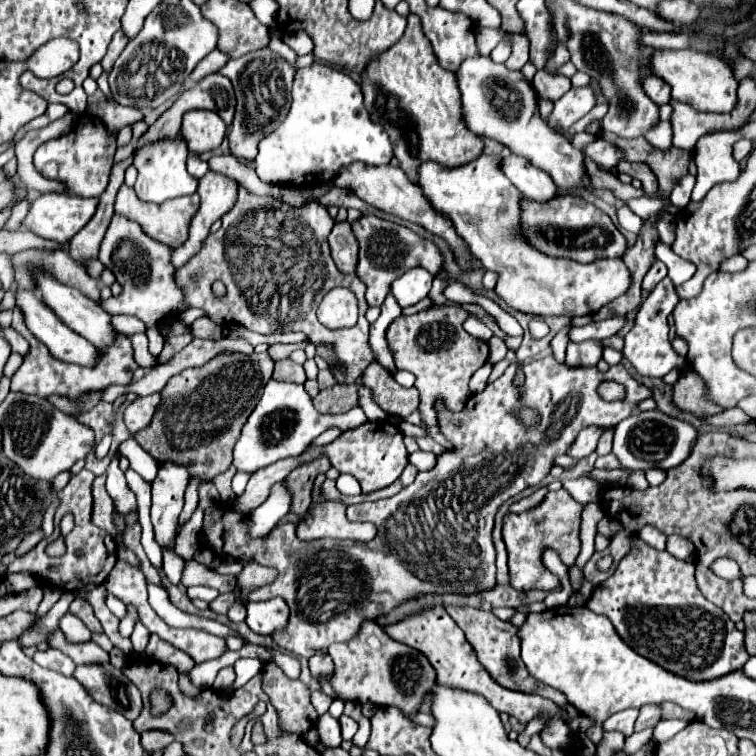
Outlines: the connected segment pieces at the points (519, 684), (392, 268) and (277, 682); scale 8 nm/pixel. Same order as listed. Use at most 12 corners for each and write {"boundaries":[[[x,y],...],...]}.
{"boundaries":[[[448,606],[478,660],[504,688],[568,700],[520,660],[518,626]],[[378,216],[352,222],[368,306],[408,268],[436,274],[438,248]],[[274,662],[262,674],[280,726],[296,734],[314,728],[318,712],[308,686]]]}

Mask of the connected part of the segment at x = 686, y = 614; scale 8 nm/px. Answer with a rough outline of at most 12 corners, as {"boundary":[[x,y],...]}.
{"boundary":[[638,536],[586,606],[690,680],[748,660],[696,566]]}

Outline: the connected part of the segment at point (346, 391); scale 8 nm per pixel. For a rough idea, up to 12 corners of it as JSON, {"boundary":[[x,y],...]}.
{"boundary":[[336,384],[314,398],[324,414],[348,412],[358,406],[356,386]]}

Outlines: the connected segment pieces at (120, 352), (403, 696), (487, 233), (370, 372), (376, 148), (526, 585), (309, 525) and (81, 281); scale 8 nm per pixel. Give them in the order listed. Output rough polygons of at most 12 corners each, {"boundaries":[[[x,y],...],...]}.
{"boundaries":[[[24,326],[30,344],[12,392],[78,398],[86,390],[130,384],[138,368],[128,336],[100,350],[96,368],[68,364]],[[376,622],[332,644],[342,700],[396,706],[408,720],[436,670]],[[500,154],[420,166],[494,292],[534,316],[596,314],[620,258],[548,258],[516,238],[522,194]],[[376,362],[364,384],[386,414],[406,418],[418,408],[418,390],[402,388]],[[314,62],[296,70],[286,120],[254,170],[310,188],[352,162],[390,164],[360,86]],[[564,488],[522,514],[506,514],[510,584],[556,590],[542,548],[572,566],[586,504]],[[325,474],[312,490],[312,506],[296,524],[300,540],[350,538],[368,542],[372,524],[348,522],[340,500],[322,494]],[[30,248],[12,256],[16,288],[36,290],[24,262],[48,262],[60,282],[100,298],[96,280],[66,250]]]}

